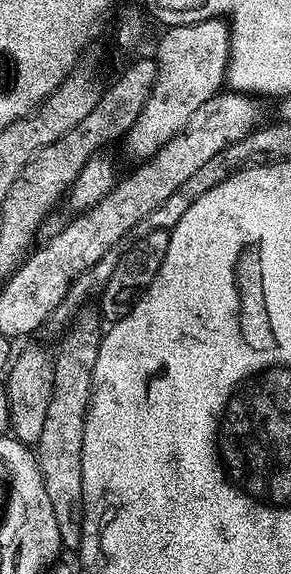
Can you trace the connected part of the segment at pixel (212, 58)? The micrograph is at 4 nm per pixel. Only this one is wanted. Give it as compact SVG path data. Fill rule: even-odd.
M214 17L188 25L173 25L153 50L157 79L151 88L149 99L137 121L133 123L121 146L128 153L131 163L151 157L173 135L180 133L189 123L189 118L205 99L224 88L227 80L227 63L231 59L231 31L226 20Z

